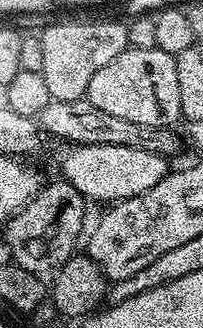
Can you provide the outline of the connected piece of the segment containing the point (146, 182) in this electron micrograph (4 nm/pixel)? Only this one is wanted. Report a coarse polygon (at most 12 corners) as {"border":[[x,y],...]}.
{"border":[[78,145],[62,178],[102,205],[153,189],[168,160],[129,145]]}

